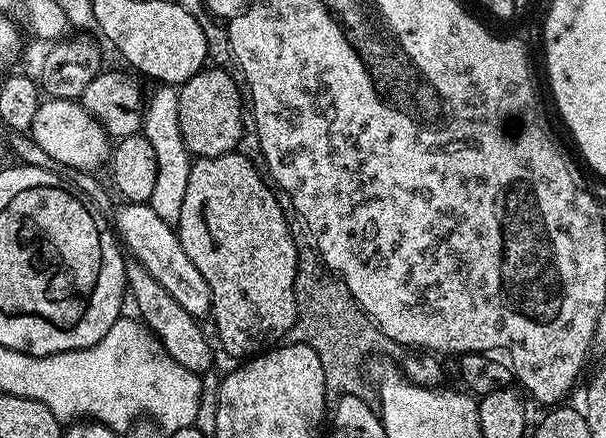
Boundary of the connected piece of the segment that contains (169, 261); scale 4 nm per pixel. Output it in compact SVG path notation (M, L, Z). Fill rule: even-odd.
M122 203L116 209L116 218L115 232L124 251L138 260L146 268L147 273L151 274L152 278L155 278L156 282L159 282L184 310L187 310L187 313L196 318L208 317L213 306L211 286L207 286L207 278L203 278L203 274L195 270L195 262L187 258L187 250L183 250L181 239L177 236L174 227L163 222L163 218L159 218L159 214L151 210L149 203Z

